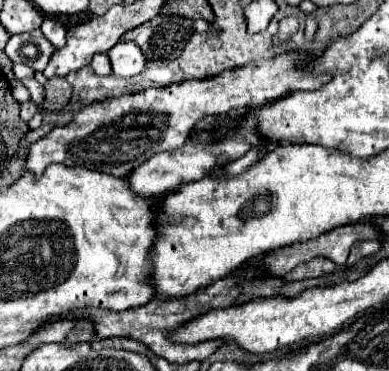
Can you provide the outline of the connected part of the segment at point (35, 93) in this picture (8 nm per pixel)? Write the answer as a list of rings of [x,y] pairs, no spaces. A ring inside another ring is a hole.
[[[24,79],[24,85],[26,85],[26,87],[28,87],[28,91],[30,91],[30,101],[38,107],[38,111],[42,111],[44,95],[46,95],[44,87],[42,87],[36,79]]]

